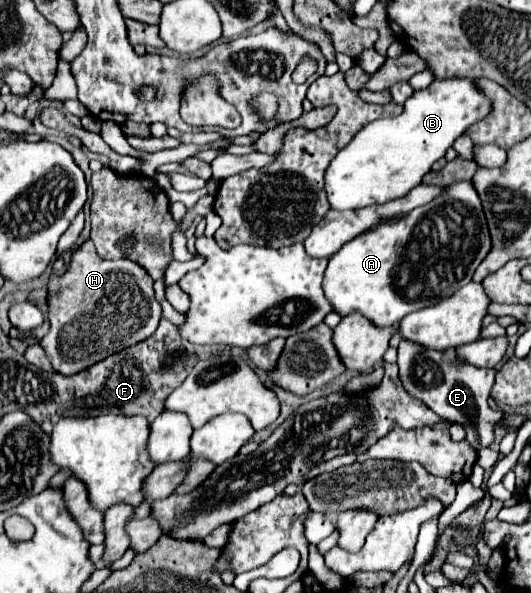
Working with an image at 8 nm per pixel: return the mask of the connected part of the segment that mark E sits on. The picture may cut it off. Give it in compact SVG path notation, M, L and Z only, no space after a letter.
M400 340L398 346L398 368L400 368L400 382L404 390L426 404L430 410L434 410L438 416L458 422L466 430L466 440L474 450L486 448L494 440L494 428L496 422L502 420L502 412L494 412L488 406L490 390L494 386L494 368L476 368L468 362L460 360L456 354L456 348L452 350L428 350L422 346L416 346L414 342Z

